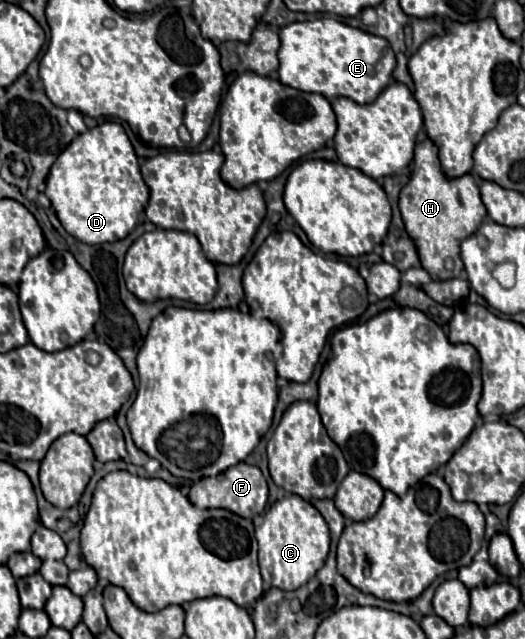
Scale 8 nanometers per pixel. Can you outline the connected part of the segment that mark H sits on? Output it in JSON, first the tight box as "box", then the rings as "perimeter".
{"box":[400,137,486,281],"perimeter":[[[428,137],[416,143],[412,179],[400,191],[400,213],[408,235],[418,247],[422,267],[432,275],[432,279],[444,281],[458,277],[464,269],[460,259],[460,241],[478,229],[486,217],[486,207],[472,173],[464,173],[460,177],[444,175],[438,159],[438,147]]]}

